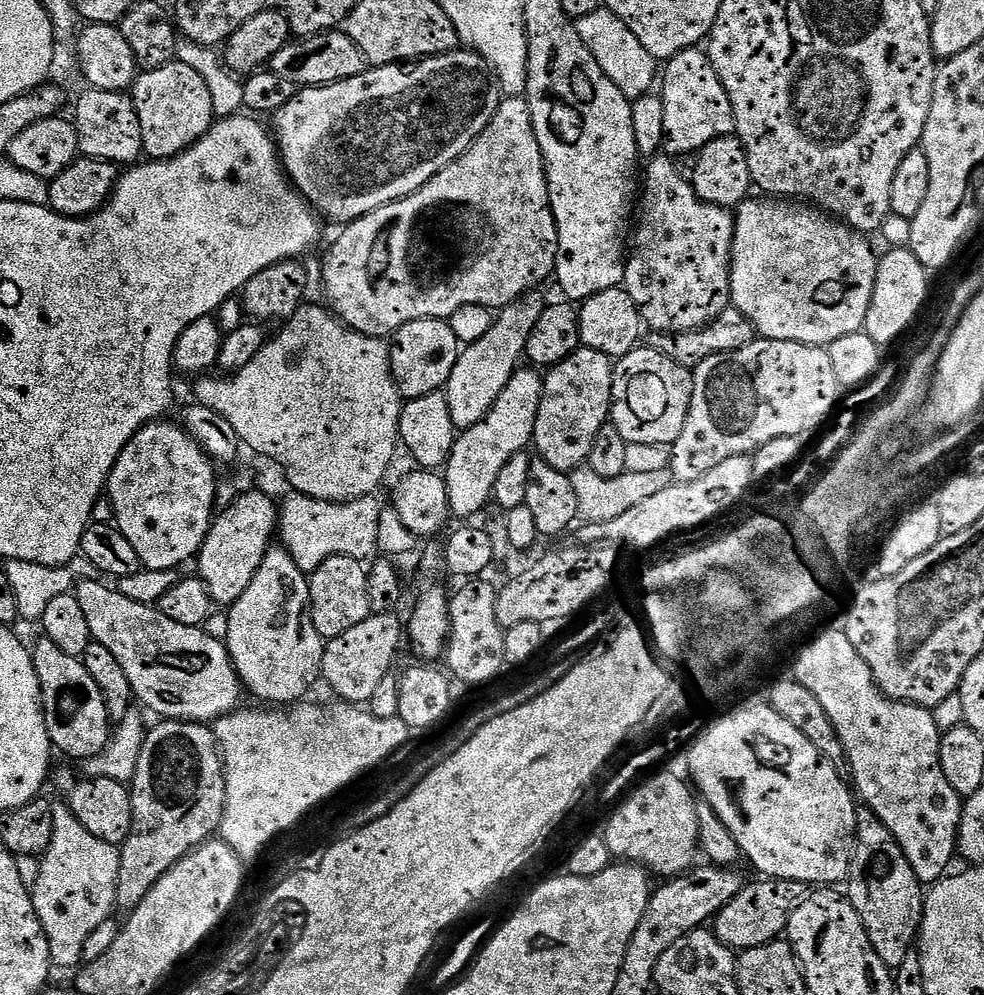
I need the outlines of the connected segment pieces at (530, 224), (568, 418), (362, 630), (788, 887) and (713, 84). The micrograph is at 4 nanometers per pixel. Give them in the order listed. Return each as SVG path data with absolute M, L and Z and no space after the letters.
M510 96L501 99L496 107L494 118L478 134L475 142L452 164L446 165L430 182L426 182L414 194L396 200L392 204L382 206L362 218L353 220L339 229L340 237L328 248L324 256L324 292L328 295L327 303L336 319L347 328L361 332L367 336L381 338L391 337L402 326L419 320L448 320L455 312L463 308L492 308L499 310L512 304L525 292L535 289L544 279L551 277L556 271L556 255L558 254L558 226L554 222L554 214L548 197L548 175L544 172L542 150L538 146L538 138L534 138L534 122L530 118L528 101Z
M581 346L560 364L547 369L543 377L542 406L532 435L534 448L540 451L539 459L569 474L587 461L598 430L610 420L613 367L613 357Z
M396 612L367 616L362 622L358 622L358 626L346 630L346 634L338 634L338 638L325 643L324 657L320 667L322 680L325 680L344 699L341 701L352 706L367 705L378 684L393 671L392 663L395 662L396 655L400 652L400 639L403 641L406 636L405 625L398 617Z
M756 878L753 884L745 883L740 893L714 917L715 934L727 948L733 950L768 944L785 935L790 914L809 892L809 885L802 882Z
M699 47L687 48L682 50L674 59L667 61L662 68L662 84L664 80L664 92L662 99L664 102L664 118L666 126L664 127L664 147L663 151L669 157L688 156L699 153L710 142L718 138L726 138L733 135L736 131L736 119L730 98L710 62L707 51Z

